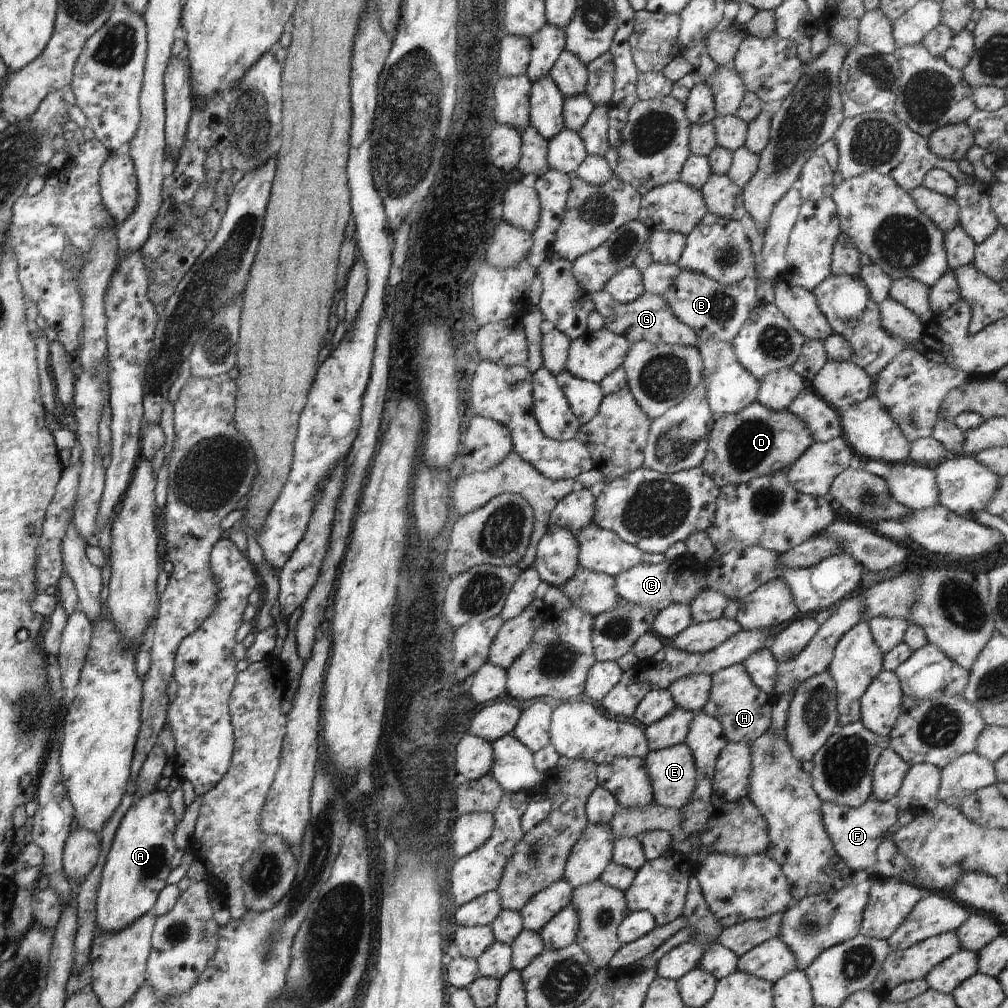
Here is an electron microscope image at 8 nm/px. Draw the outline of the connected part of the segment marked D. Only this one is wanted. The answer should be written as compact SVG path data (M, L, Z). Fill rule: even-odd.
M756 401L740 412L715 418L701 467L721 489L756 477L786 472L812 443L814 439L803 420L787 410L775 411Z

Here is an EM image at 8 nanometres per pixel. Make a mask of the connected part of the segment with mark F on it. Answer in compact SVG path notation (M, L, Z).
M870 797L862 806L857 809L847 809L846 807L832 803L821 804L821 815L827 835L833 842L835 851L840 855L841 860L854 872L868 874L871 878L876 873L876 848L880 846L884 836L892 829L899 827L897 806L895 802L888 801L882 803Z

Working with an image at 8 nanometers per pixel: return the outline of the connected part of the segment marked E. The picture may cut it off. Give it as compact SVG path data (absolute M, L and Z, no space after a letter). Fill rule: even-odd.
M684 742L645 756L656 804L681 809L693 797L697 783L695 760Z

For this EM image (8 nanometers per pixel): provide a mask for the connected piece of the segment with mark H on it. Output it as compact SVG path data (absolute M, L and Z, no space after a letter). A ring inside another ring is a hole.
M741 664L719 670L711 676L711 681L710 696L703 710L720 722L728 741L750 746L751 742L768 732L771 723L768 695L754 684Z

